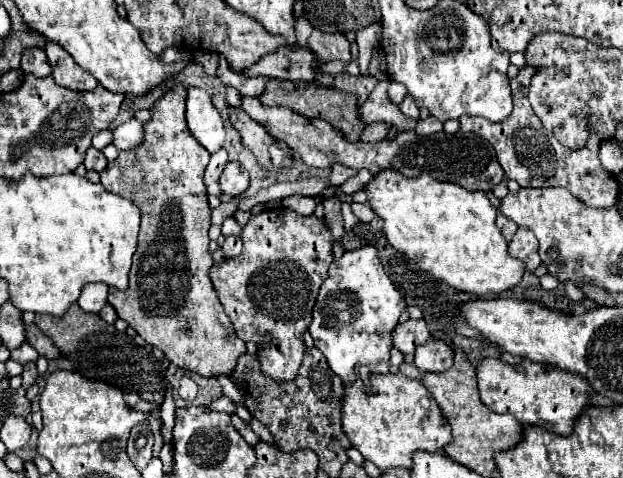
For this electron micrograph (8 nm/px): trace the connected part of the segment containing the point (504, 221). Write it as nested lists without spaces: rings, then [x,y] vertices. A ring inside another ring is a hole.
[[[498,214],[498,218],[496,218],[496,226],[502,230],[502,234],[504,234],[506,240],[512,240],[512,236],[514,236],[516,230],[518,230],[518,226],[514,224],[514,220],[508,220],[508,218],[502,216],[502,214]]]

